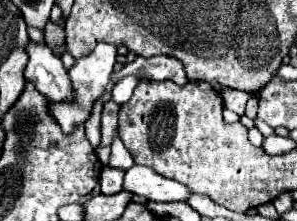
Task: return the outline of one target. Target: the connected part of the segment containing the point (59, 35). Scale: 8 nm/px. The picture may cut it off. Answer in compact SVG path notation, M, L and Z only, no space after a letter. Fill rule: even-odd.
M48 21L44 30L44 40L45 44L53 48L55 46L60 46L65 43L65 31L60 28L55 23Z

